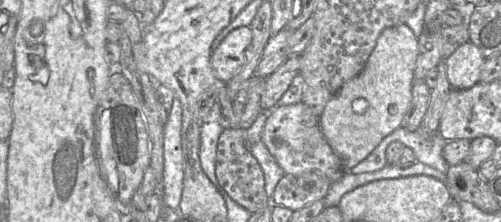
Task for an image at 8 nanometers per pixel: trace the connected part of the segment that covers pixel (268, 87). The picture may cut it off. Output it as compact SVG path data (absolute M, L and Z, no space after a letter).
M301 55L288 57L273 74L266 78L265 88L261 96L262 110L274 108L290 87L293 79L300 74Z

